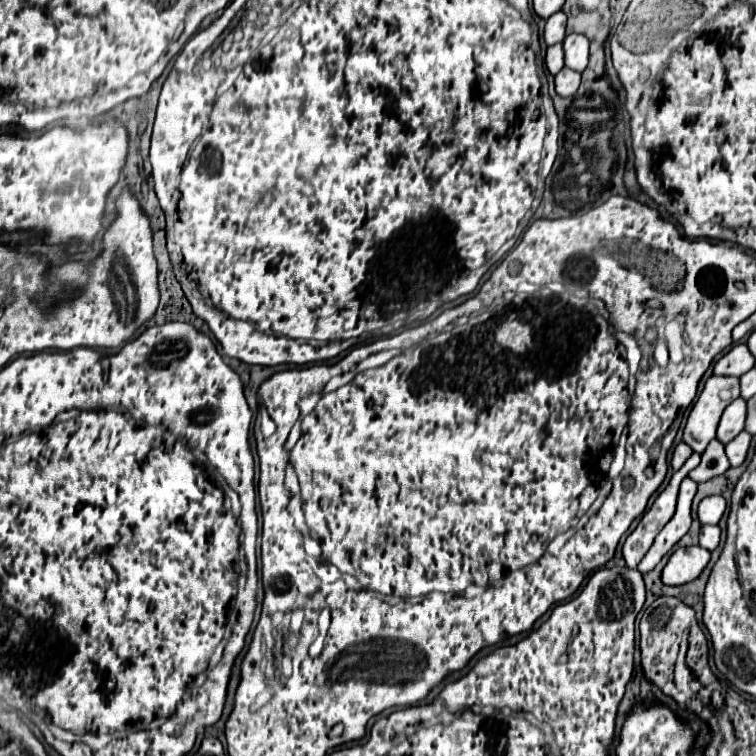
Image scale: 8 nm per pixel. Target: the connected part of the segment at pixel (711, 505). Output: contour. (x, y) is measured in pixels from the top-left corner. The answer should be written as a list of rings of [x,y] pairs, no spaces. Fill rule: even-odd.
[[[707,496],[699,504],[699,520],[701,524],[717,524],[727,508],[723,496]]]

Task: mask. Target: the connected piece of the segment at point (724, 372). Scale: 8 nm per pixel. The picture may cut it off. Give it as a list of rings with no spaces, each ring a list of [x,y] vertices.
[[[735,344],[727,354],[723,354],[715,364],[717,376],[743,376],[755,366],[755,356],[751,356],[747,344]]]

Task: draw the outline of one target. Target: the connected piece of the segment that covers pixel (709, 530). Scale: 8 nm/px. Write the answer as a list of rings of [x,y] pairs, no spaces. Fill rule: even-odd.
[[[703,526],[701,528],[701,538],[699,544],[707,550],[715,550],[721,540],[721,528],[719,526]]]

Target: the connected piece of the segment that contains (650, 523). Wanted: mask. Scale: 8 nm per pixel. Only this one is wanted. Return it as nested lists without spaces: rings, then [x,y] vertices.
[[[691,454],[691,458],[683,464],[681,470],[677,470],[667,488],[659,494],[659,498],[655,500],[655,504],[651,506],[651,510],[647,510],[643,514],[643,518],[639,520],[637,528],[627,536],[625,544],[623,544],[623,556],[629,568],[637,568],[637,564],[641,562],[641,558],[647,554],[647,550],[651,548],[655,536],[663,530],[663,526],[673,518],[675,514],[675,504],[677,504],[677,492],[679,492],[679,484],[681,480],[701,462],[701,454]]]

